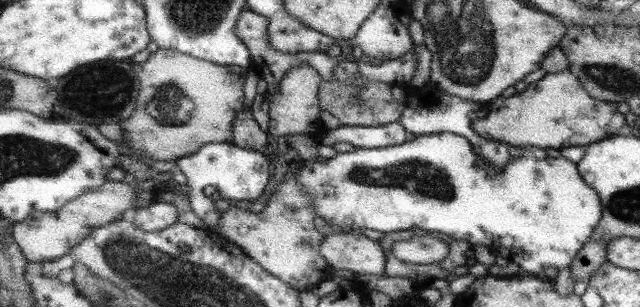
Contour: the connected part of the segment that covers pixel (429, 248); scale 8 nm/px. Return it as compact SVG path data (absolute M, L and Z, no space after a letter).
M426 233L424 236L415 236L411 240L395 242L392 247L392 254L395 259L401 260L402 262L429 265L447 258L449 255L449 246L443 242L443 240L431 238L431 236Z

